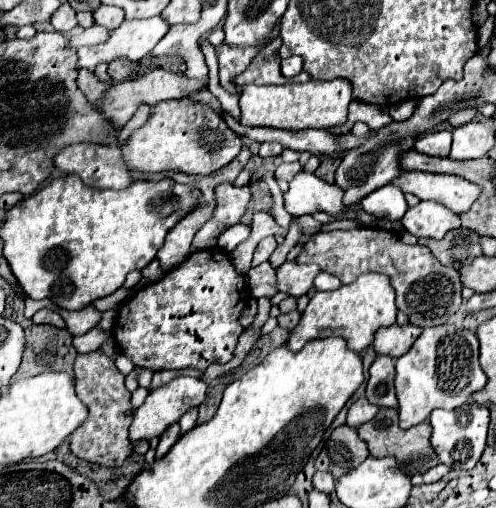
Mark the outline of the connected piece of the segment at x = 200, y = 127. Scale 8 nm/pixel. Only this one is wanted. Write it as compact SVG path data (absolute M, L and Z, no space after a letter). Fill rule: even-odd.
M190 98L164 100L154 106L142 128L134 130L120 146L124 166L136 172L182 172L182 174L208 174L224 168L240 152L242 140L236 136L204 102Z

